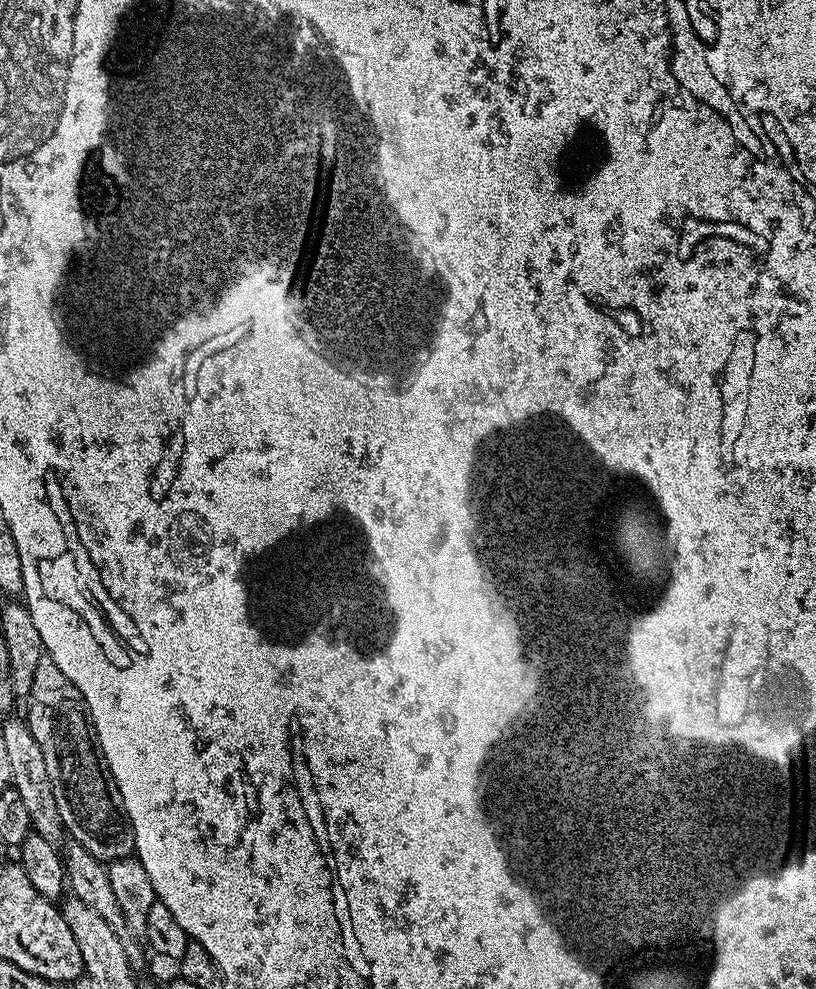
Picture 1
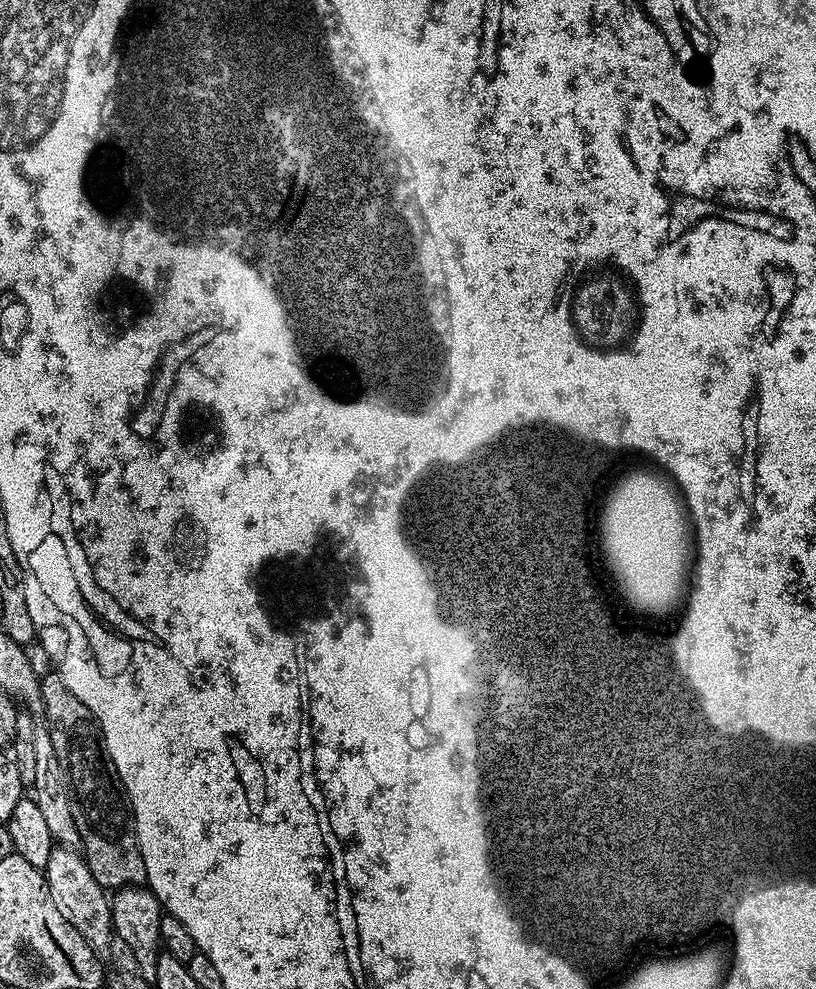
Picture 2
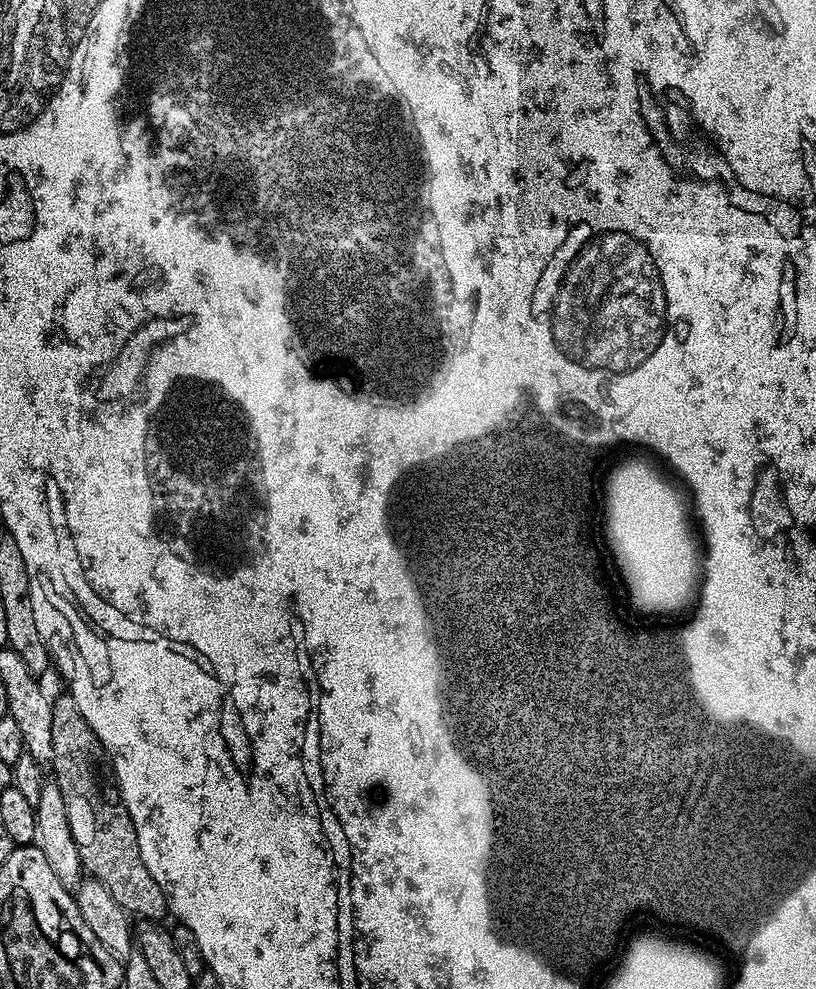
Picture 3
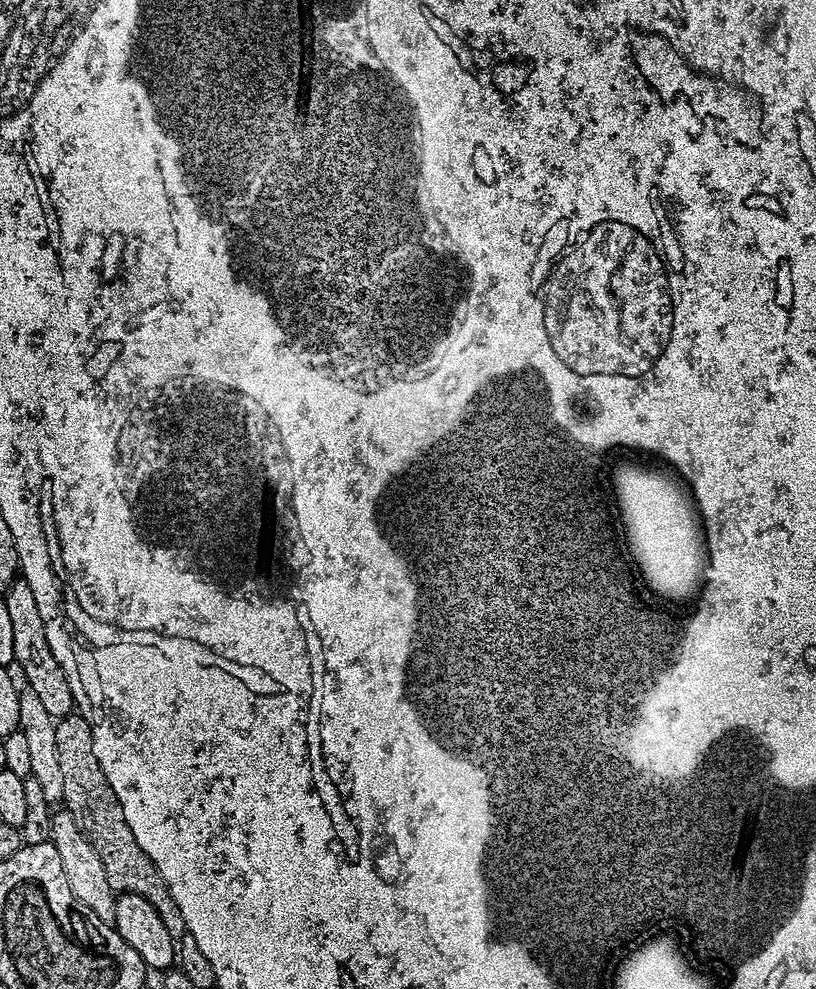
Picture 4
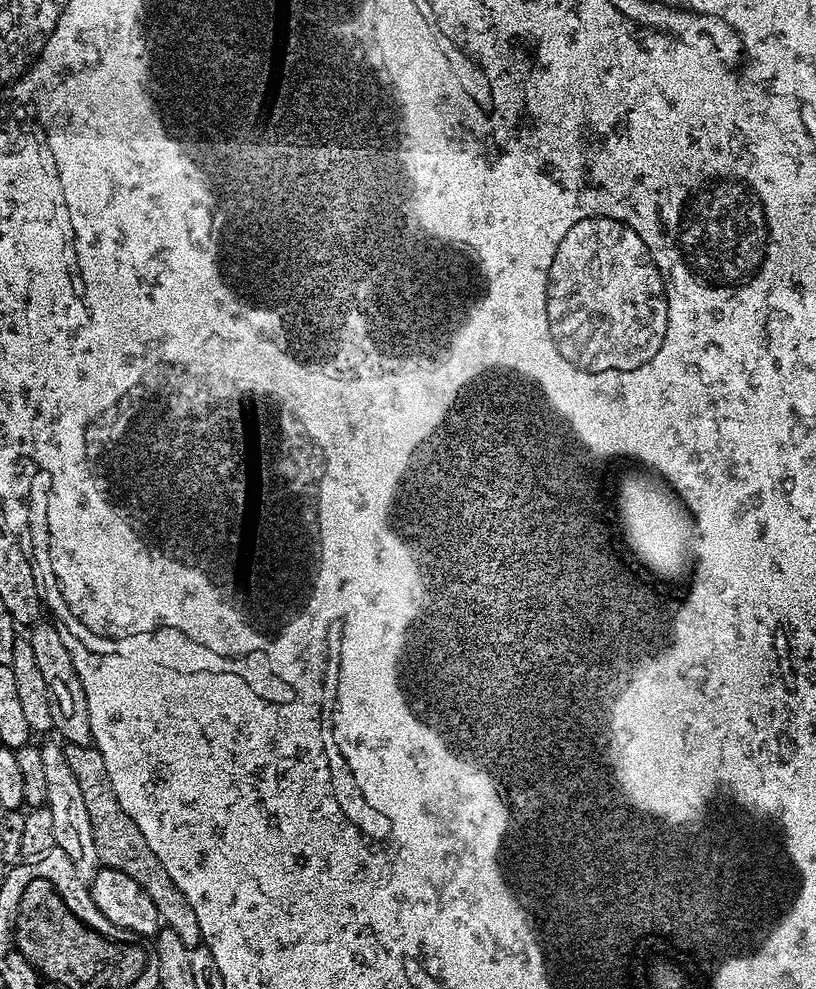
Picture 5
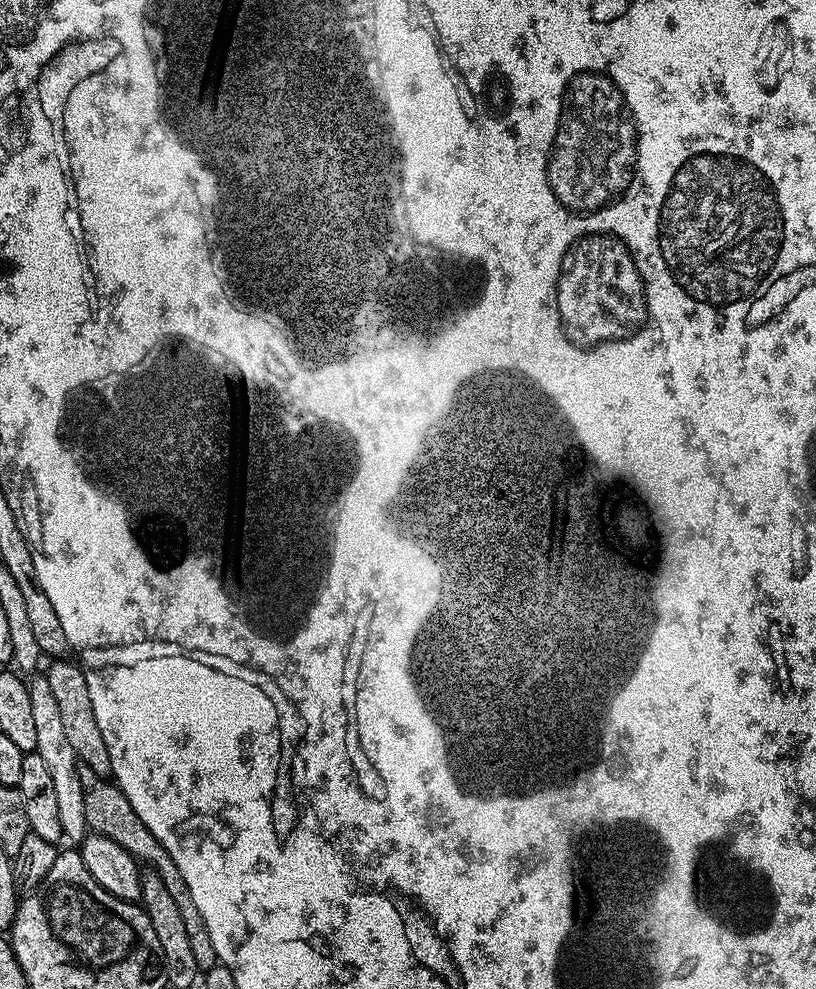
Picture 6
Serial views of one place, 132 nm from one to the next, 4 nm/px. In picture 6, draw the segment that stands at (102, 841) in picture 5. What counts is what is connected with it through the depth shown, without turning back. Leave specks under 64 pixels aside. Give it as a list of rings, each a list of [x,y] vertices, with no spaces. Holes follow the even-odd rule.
[[[82,763],[78,764],[77,772],[82,782],[82,793],[85,794],[83,805],[86,808],[85,816],[89,829],[106,838],[114,838],[114,842],[118,842],[118,846],[122,846],[122,850],[126,850],[137,862],[152,860],[151,867],[160,875],[162,882],[166,882],[166,890],[170,890],[170,895],[182,914],[186,934],[190,938],[190,946],[194,953],[194,962],[198,962],[201,970],[213,968],[218,961],[214,942],[210,942],[210,930],[206,930],[206,922],[202,922],[202,914],[198,914],[198,906],[194,906],[194,898],[190,898],[190,890],[186,887],[186,882],[182,882],[182,873],[178,870],[178,866],[174,866],[174,858],[170,858],[158,842],[158,838],[154,838],[154,834],[146,830],[142,818],[134,814],[134,806],[130,806],[126,794],[122,794],[122,790],[115,782],[109,777],[94,774],[90,766]]]

